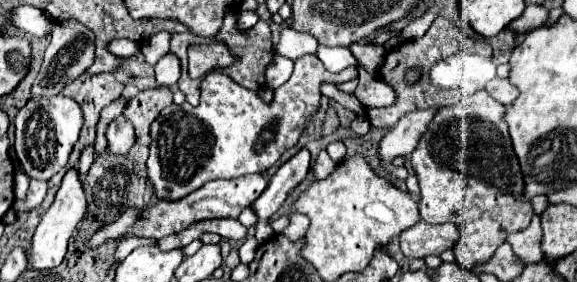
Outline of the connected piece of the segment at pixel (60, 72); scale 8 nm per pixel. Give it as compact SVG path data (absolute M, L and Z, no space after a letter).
M66 20L66 22L56 24L50 36L52 36L52 42L46 48L44 62L42 62L42 68L36 76L36 80L34 80L30 96L56 96L64 90L64 86L68 82L76 80L76 76L82 76L88 70L88 66L94 64L96 36L88 26L80 24L78 20Z

